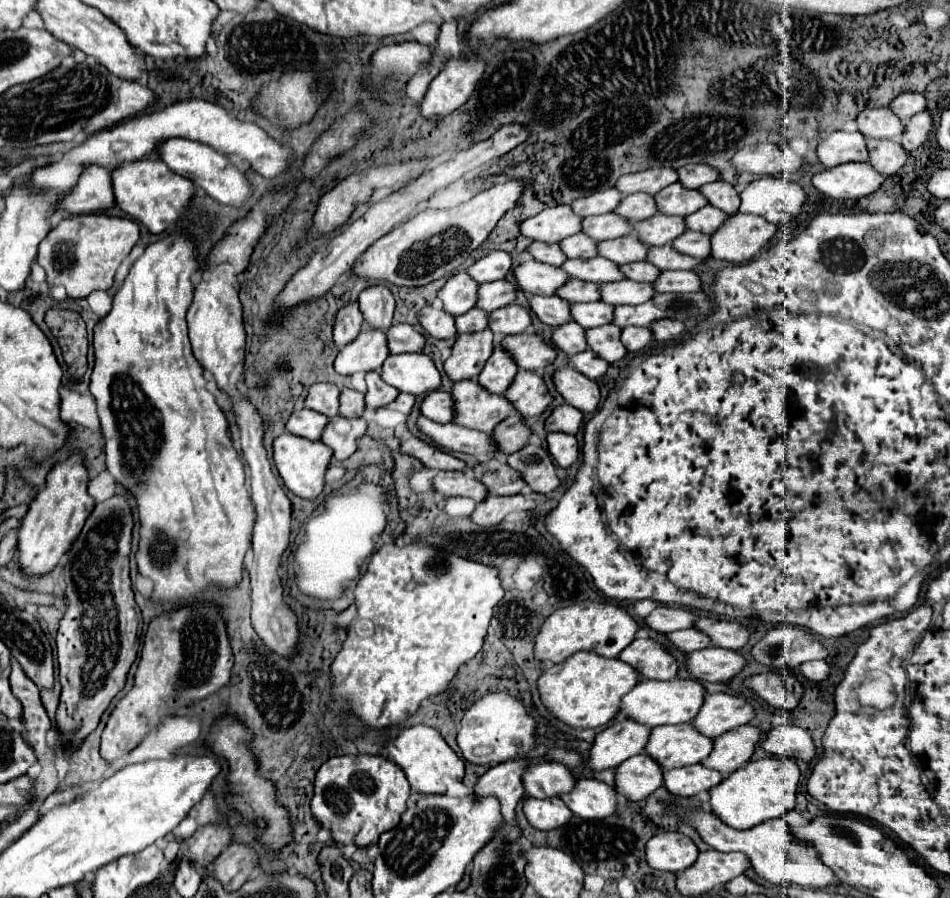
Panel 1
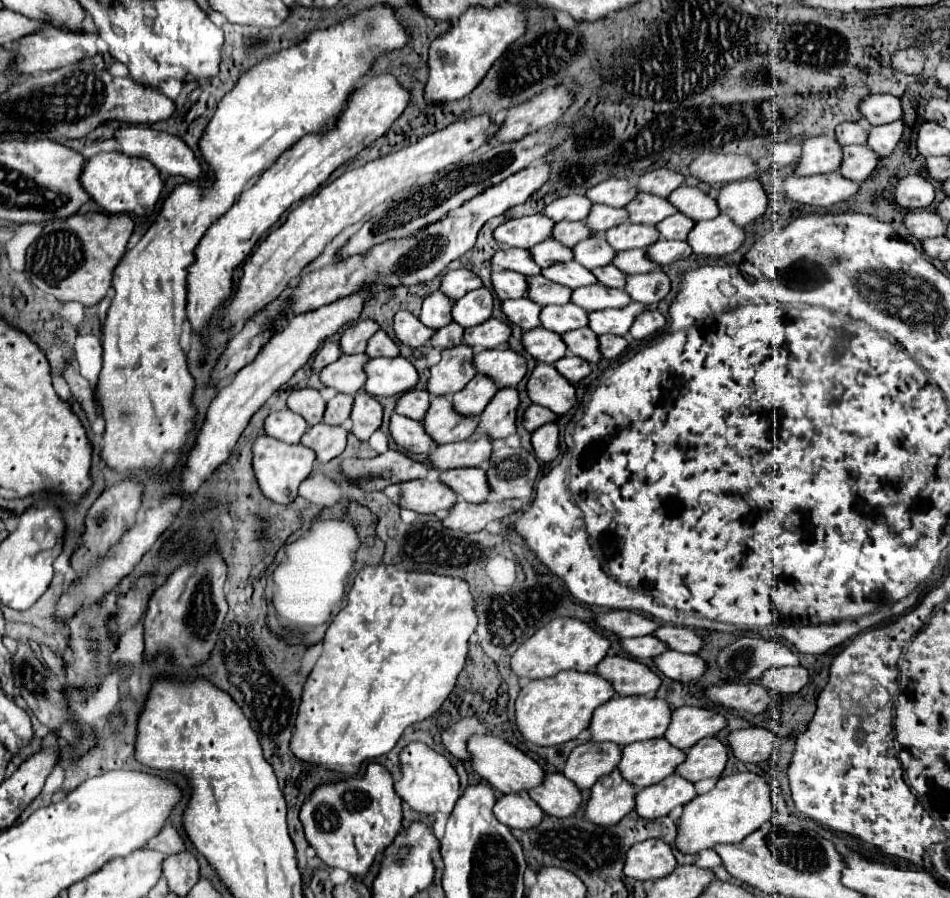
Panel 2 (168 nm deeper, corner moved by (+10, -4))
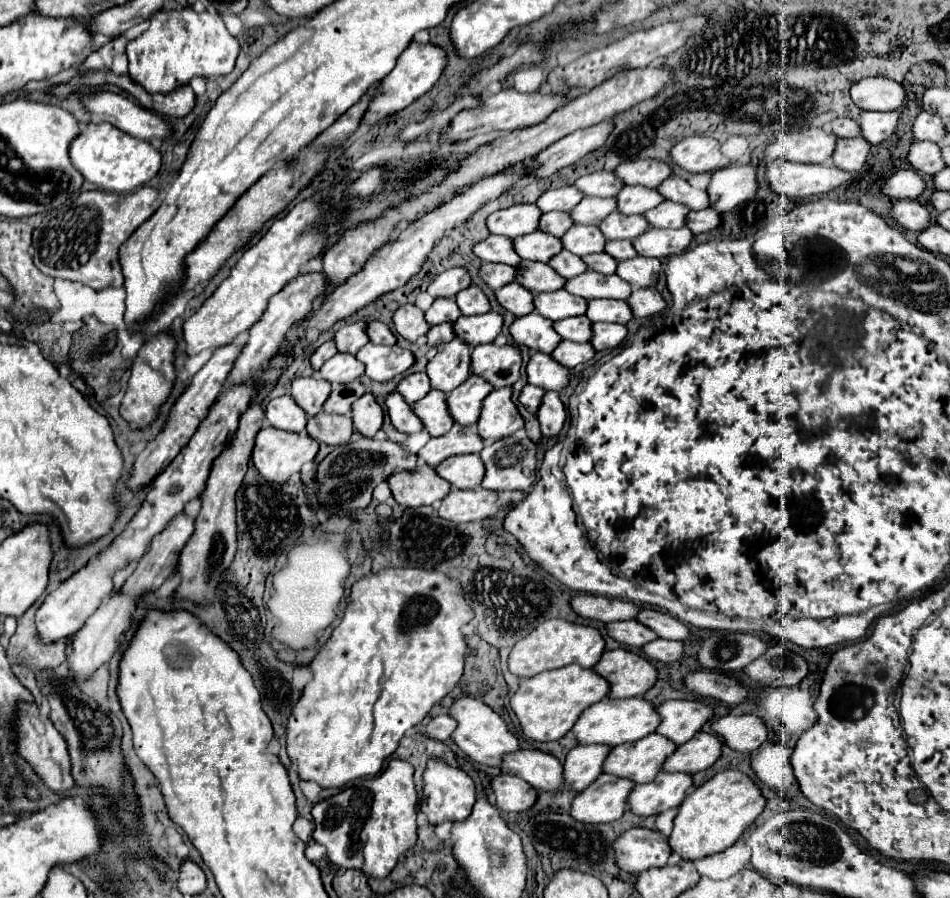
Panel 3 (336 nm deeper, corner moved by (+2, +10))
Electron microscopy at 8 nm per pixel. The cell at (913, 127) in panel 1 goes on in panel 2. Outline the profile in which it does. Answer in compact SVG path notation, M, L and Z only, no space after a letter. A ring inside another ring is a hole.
M897 120L897 122L891 122L891 124L883 124L883 126L871 126L867 144L869 144L881 158L885 158L885 156L889 156L889 154L895 150L897 142L901 140L903 128L905 128L903 120Z

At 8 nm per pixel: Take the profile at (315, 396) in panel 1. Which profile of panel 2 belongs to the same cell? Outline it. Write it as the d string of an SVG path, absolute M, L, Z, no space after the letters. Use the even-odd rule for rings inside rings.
M303 388L303 390L295 390L289 398L287 398L287 406L289 410L301 414L309 426L319 424L323 420L323 412L325 412L325 400L319 394L319 390L313 388Z

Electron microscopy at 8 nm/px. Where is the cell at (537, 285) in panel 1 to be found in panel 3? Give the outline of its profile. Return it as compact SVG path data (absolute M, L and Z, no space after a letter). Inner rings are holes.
M483 262L479 268L479 278L491 288L497 290L509 282L515 280L517 270L507 264L493 264L493 262Z

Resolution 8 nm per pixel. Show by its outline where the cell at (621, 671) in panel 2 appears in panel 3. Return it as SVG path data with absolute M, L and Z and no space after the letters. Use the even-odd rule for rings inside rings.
M623 648L603 652L593 670L609 682L609 698L643 696L657 680L657 670L643 656Z

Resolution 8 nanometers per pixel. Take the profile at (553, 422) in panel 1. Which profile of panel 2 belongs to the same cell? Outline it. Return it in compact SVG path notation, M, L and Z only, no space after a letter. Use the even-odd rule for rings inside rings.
M533 404L527 408L525 416L523 416L523 426L527 432L535 432L539 426L543 424L549 424L549 422L557 422L557 414L553 414L549 408L545 406L539 406L539 404Z

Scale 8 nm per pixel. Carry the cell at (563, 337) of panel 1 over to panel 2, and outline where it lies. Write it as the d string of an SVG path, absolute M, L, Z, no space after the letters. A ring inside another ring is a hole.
M543 326L525 332L523 334L523 346L535 360L547 362L547 364L557 362L567 352L563 338L551 330L545 330Z

